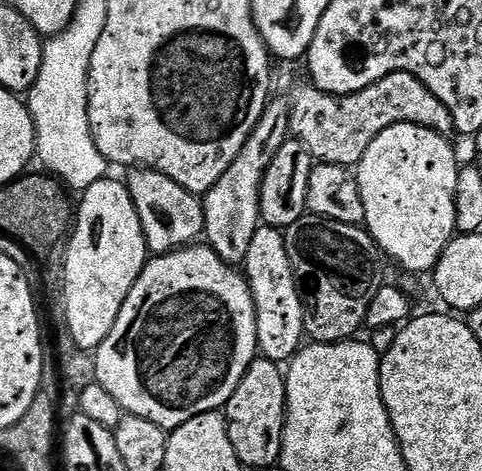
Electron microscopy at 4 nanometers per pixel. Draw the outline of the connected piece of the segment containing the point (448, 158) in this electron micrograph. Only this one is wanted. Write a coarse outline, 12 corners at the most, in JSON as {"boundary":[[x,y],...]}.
{"boundary":[[398,123],[365,149],[363,223],[404,272],[457,234],[461,160]]}

